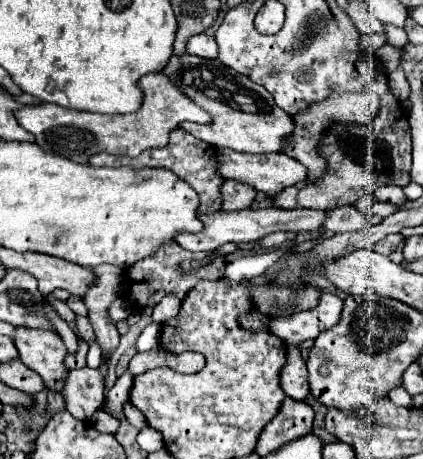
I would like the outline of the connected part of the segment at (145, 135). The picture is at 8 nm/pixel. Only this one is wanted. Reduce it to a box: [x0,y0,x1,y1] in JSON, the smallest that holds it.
[16,73,212,163]

